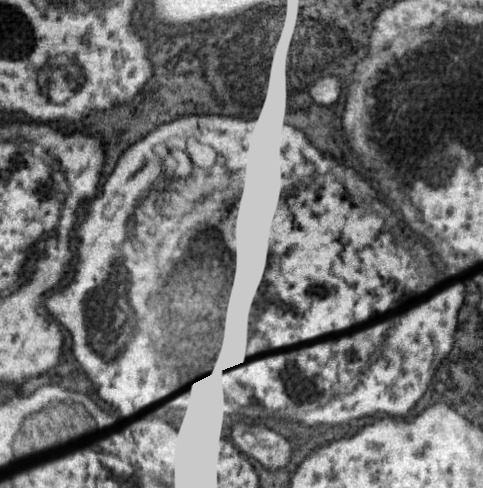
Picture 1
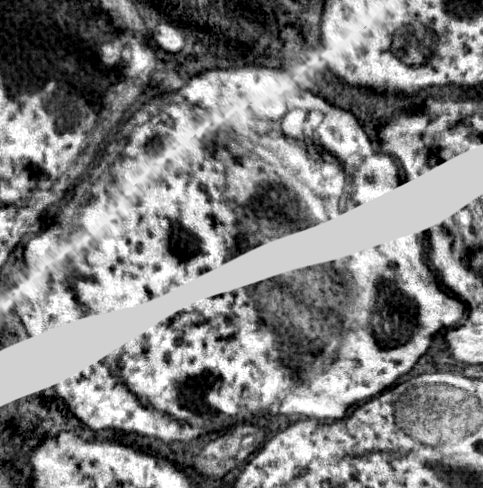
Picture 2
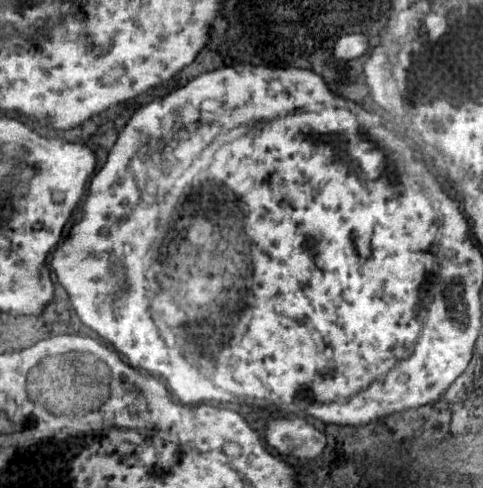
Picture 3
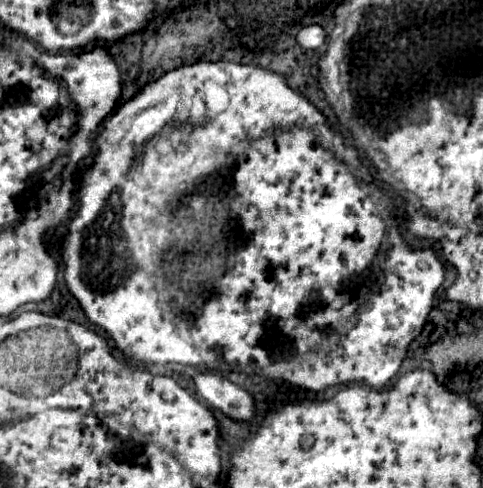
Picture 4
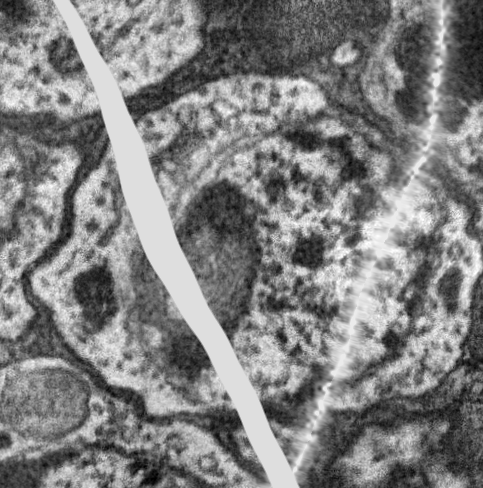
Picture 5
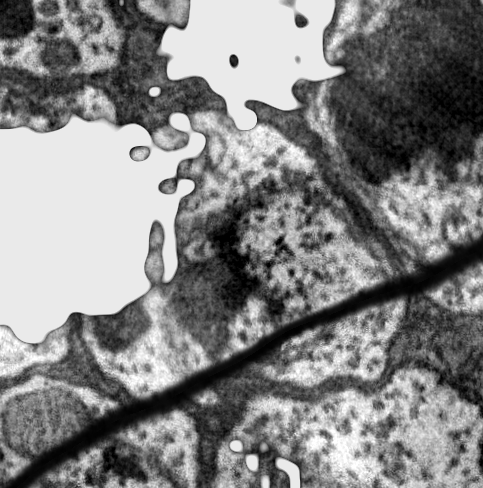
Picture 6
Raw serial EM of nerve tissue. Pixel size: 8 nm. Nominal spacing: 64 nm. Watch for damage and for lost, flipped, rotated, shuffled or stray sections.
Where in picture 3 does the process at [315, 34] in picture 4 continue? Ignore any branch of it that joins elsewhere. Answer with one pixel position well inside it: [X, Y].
[350, 47]

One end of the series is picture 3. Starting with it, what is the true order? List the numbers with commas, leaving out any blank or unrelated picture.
3, 5, 2, 1, 4, 6

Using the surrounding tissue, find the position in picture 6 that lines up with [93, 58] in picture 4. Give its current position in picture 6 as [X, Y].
[86, 102]

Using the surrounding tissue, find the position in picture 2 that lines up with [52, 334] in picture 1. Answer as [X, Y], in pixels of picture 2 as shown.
[447, 336]

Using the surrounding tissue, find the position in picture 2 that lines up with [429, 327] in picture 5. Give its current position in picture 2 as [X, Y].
[56, 319]

